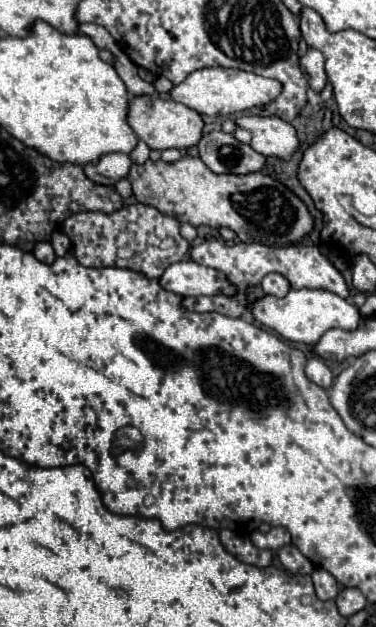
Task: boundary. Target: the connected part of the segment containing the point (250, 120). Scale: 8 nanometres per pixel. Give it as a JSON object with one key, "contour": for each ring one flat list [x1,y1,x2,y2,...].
{"contour":[[240,116,234,120,234,138,252,146,264,156,278,156,288,160,300,146,296,130,276,116]]}

